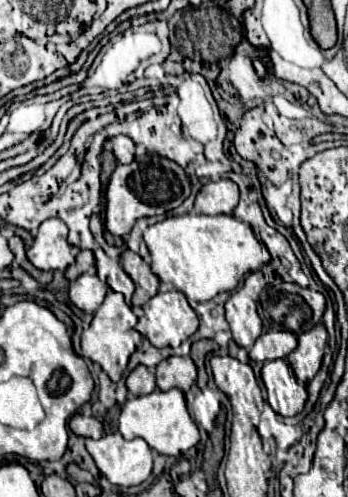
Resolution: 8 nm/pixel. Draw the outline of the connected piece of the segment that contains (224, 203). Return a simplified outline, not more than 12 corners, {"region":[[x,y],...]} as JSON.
{"region":[[208,182],[196,194],[196,212],[232,214],[238,186]]}

